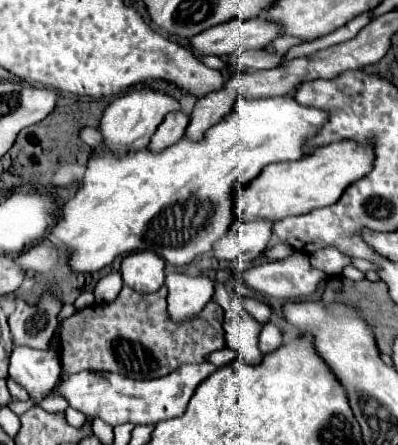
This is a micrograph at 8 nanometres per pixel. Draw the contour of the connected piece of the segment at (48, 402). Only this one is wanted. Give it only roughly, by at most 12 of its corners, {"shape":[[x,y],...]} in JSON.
{"shape":[[58,396],[36,402],[46,412],[62,412],[68,408]]}

